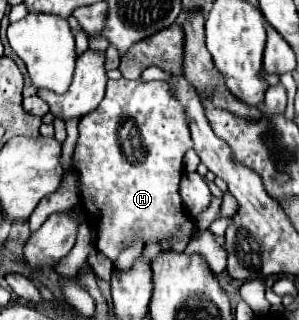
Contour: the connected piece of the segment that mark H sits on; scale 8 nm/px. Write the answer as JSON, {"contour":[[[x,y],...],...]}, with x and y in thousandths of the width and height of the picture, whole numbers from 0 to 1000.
{"contour":[[[415,241],[395,253],[361,253],[355,303],[341,309],[334,334],[294,359],[294,372],[268,372],[241,522],[261,553],[274,641],[288,659],[301,659],[321,703],[321,778],[375,822],[395,809],[395,791],[435,772],[455,734],[468,734],[475,759],[488,766],[495,753],[535,759],[562,734],[629,734],[629,747],[642,747],[662,728],[656,703],[622,678],[595,603],[609,497],[635,453],[642,428],[629,359],[555,253],[428,253]]]}

